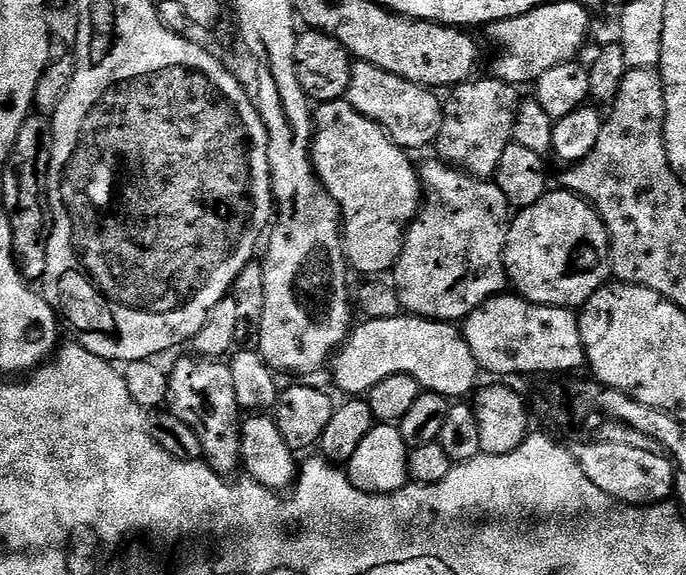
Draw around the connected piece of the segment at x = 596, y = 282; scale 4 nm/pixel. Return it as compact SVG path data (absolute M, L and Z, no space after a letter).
M549 190L545 192L541 200L534 202L534 206L517 211L514 219L509 223L508 241L504 247L504 268L508 272L511 287L515 289L519 295L523 296L525 300L529 300L531 304L545 304L551 308L579 309L599 288L609 283L610 277L612 276L612 249L608 243L608 230L604 226L604 221L600 218L600 213L597 212L588 201L581 200L575 192L569 192L567 190L555 192L555 190Z

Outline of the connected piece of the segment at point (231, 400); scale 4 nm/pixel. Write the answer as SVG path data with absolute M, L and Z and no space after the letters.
M192 354L178 361L170 368L167 407L178 418L182 418L182 422L186 422L194 434L198 434L205 464L225 478L235 477L241 471L242 409L238 406L238 398L234 398L234 378L230 378L227 363L216 358L197 358Z

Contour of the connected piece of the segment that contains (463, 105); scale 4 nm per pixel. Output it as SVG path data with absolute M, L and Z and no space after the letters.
M473 78L457 84L443 101L442 130L434 145L435 155L444 163L481 178L495 177L498 162L502 162L502 150L513 143L512 128L516 124L516 112L522 103L521 89L495 78Z

